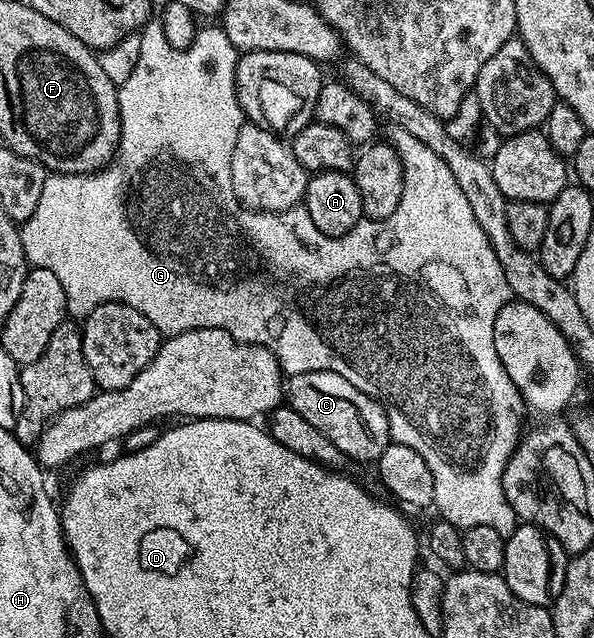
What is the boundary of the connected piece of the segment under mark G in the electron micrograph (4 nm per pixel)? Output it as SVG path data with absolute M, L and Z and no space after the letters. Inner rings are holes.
M150 21L142 28L140 41L140 58L138 66L132 69L132 77L118 87L118 107L122 111L122 136L114 152L114 158L100 171L87 171L84 175L47 174L44 181L44 193L40 197L40 205L36 205L36 213L21 224L22 244L26 254L26 262L31 268L43 267L52 269L56 277L60 277L60 285L64 285L66 294L66 310L71 316L85 317L105 303L123 303L134 307L152 325L156 325L159 336L169 337L191 331L197 327L215 327L224 329L237 343L254 343L258 347L266 347L278 358L278 364L287 376L308 373L309 371L331 371L340 373L360 393L368 393L368 397L381 403L390 426L390 438L400 445L408 445L428 461L428 469L432 469L432 481L436 481L434 507L441 518L446 519L459 529L472 525L489 525L502 536L511 535L520 520L514 514L512 505L504 497L504 469L508 465L510 455L518 448L524 434L522 427L522 411L527 410L526 400L516 389L516 385L508 377L500 357L496 353L494 326L496 317L505 303L511 302L510 286L504 277L504 269L500 269L500 261L472 213L468 205L468 197L464 197L464 189L452 177L452 169L444 165L424 141L412 137L405 128L386 123L384 131L385 142L398 151L402 159L404 173L404 189L400 197L400 205L396 205L396 213L383 219L363 218L346 235L340 238L328 237L312 225L312 217L308 217L305 206L299 205L290 211L255 211L253 207L245 207L238 202L236 189L232 185L232 149L236 149L236 136L244 122L242 106L238 100L238 60L240 53L228 41L221 26L204 26L197 32L190 48L173 48L164 35L161 22Z

